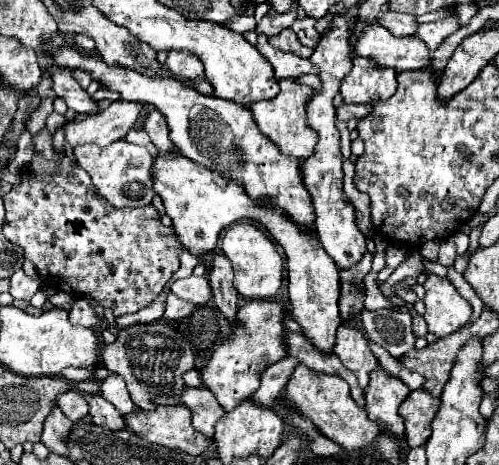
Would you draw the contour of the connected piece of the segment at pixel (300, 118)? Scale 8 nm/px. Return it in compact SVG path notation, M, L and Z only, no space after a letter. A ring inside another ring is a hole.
M279 79L279 95L273 97L273 101L255 101L249 105L249 111L253 113L253 119L263 135L267 135L279 149L281 153L303 159L309 157L317 145L317 133L307 125L305 117L305 103L313 95L313 89L307 85L299 85L293 79Z

